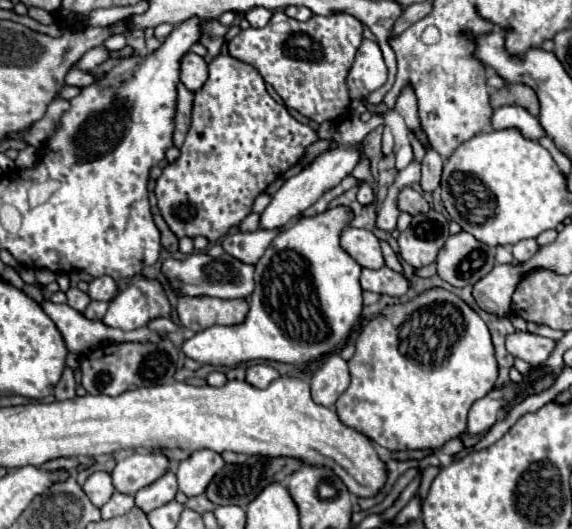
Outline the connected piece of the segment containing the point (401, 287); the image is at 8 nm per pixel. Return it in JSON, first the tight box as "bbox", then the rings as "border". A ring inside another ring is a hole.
{"bbox":[360,266,408,306],"border":[[[382,266],[378,270],[362,268],[360,284],[364,290],[370,290],[370,292],[364,292],[364,306],[378,302],[378,298],[374,298],[372,292],[388,294],[388,296],[404,296],[408,290],[408,280],[404,278],[404,274],[394,272],[388,266]]]}

